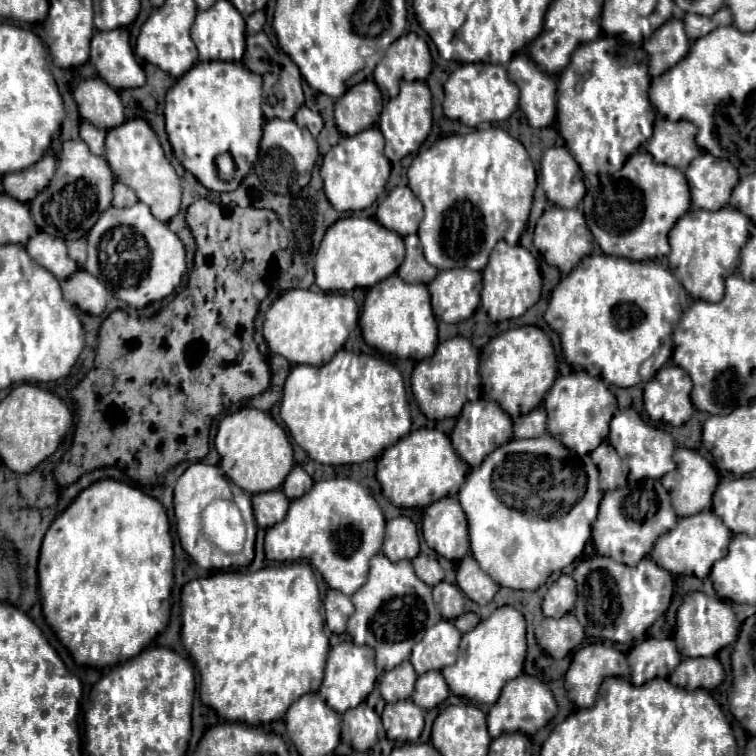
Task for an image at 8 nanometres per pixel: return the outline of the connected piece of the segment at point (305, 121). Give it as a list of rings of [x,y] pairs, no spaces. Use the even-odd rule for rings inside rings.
[[[300,107],[298,113],[294,115],[294,121],[296,121],[300,127],[306,127],[314,137],[318,137],[318,133],[320,133],[322,127],[324,127],[324,121],[322,121],[320,113],[310,111],[308,107]]]

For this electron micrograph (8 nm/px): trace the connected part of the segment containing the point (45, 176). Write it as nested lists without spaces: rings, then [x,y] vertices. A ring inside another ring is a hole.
[[[44,155],[38,163],[34,163],[26,171],[4,175],[2,179],[4,193],[12,195],[18,201],[28,203],[48,185],[54,171],[56,171],[56,157]]]

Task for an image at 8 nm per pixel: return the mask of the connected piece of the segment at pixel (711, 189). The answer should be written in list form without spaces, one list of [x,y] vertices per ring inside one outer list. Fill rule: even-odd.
[[[710,153],[696,157],[684,173],[692,187],[692,205],[706,211],[718,211],[724,207],[738,183],[738,171],[734,165],[726,159],[716,159]]]

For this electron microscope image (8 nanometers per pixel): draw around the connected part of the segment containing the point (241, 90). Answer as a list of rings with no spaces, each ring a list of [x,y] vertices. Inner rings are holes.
[[[210,61],[196,63],[166,93],[164,108],[168,141],[174,157],[206,189],[224,193],[235,190],[254,161],[258,159],[264,113],[262,113],[262,77],[248,71],[241,62]],[[230,151],[238,167],[232,181],[218,177],[216,155]]]

